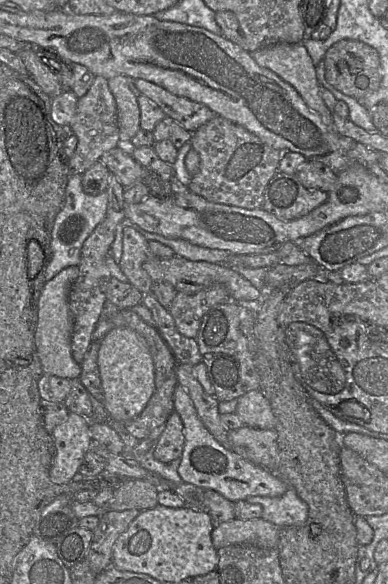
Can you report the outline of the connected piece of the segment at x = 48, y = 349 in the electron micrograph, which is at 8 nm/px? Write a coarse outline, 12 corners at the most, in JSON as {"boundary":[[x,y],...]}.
{"boundary":[[78,266],[45,282],[36,350],[44,373],[79,378],[68,303]]}

